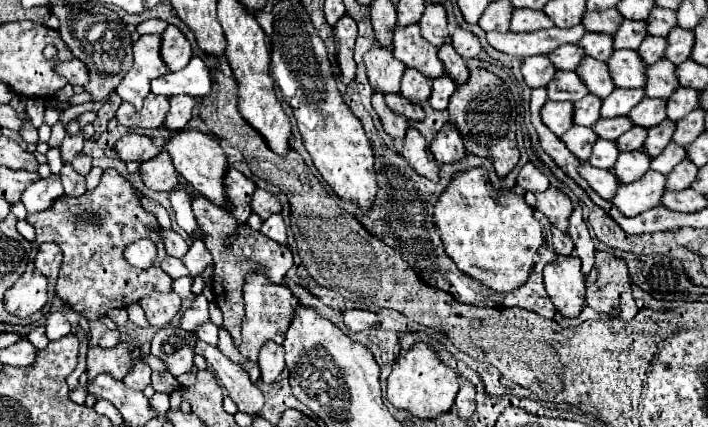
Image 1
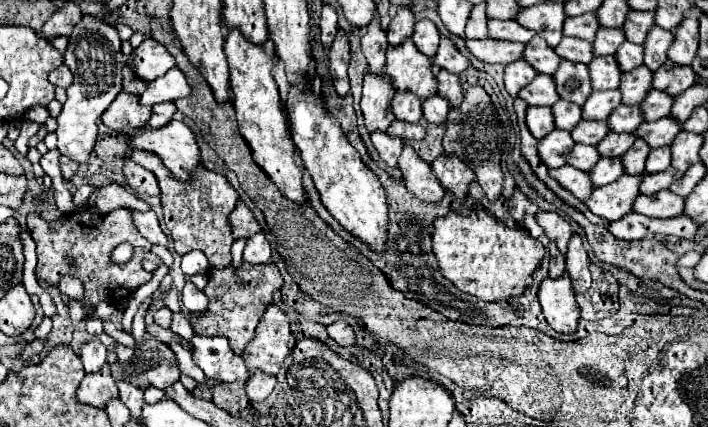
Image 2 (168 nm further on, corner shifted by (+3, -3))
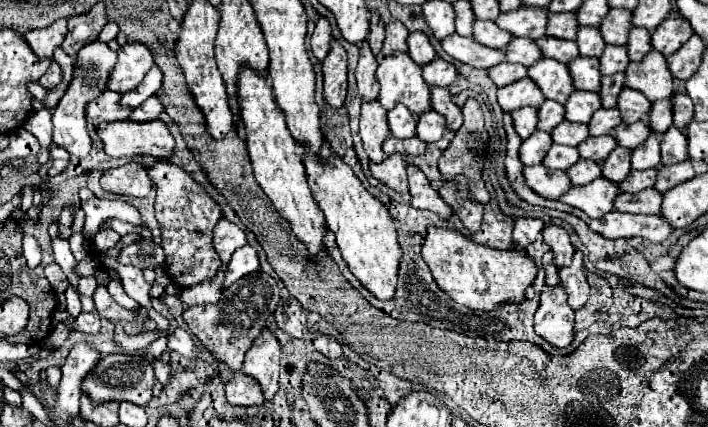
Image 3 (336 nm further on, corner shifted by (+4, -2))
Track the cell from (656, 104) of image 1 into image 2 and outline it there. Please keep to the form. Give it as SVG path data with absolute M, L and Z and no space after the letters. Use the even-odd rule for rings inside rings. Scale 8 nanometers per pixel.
M620 105L608 115L608 129L614 133L632 133L644 119L640 117L640 109L634 105Z

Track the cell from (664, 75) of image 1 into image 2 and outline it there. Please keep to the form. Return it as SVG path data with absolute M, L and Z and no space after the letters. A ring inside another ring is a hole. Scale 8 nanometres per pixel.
M644 65L624 73L620 77L620 93L622 93L622 103L624 105L638 105L646 93L650 91L652 83L652 71L644 69Z

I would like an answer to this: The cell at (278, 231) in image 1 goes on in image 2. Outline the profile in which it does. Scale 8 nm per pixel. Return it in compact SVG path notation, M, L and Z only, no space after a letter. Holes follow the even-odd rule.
M256 233L254 237L250 237L246 241L244 247L244 261L252 263L252 265L262 265L262 263L270 263L270 243L266 241L264 233Z

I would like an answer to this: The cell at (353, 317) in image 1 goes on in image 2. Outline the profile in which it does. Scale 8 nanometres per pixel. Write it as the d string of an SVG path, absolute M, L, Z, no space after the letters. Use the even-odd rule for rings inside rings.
M334 321L332 325L326 327L326 333L330 339L334 339L338 345L346 347L346 345L354 345L354 329L350 325L346 325L344 321Z

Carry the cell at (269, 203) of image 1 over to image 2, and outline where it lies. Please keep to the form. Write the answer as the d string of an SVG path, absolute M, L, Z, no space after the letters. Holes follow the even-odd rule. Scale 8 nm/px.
M238 203L238 205L236 205L236 209L230 213L228 221L230 221L230 227L232 227L232 237L234 237L234 241L238 241L238 239L248 239L248 237L252 237L254 233L260 231L258 221L254 219L252 211L250 211L244 203Z

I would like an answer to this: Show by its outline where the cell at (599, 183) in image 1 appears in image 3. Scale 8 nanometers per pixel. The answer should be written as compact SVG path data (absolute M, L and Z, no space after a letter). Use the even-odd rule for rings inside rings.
M543 164L539 166L525 166L523 170L527 184L541 194L543 198L551 198L557 200L559 196L563 196L563 192L571 190L571 180L567 180L567 172L563 170L549 170L543 168Z

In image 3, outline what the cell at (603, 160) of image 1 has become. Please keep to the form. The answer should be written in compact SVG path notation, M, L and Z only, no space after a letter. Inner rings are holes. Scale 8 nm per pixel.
M553 144L553 148L547 152L543 164L545 164L547 168L567 170L567 168L571 168L571 164L575 164L579 158L581 158L581 156L579 156L579 150L577 150L577 148Z

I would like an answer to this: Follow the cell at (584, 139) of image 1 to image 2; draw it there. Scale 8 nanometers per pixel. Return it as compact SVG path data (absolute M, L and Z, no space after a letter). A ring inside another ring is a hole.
M554 129L538 141L538 157L546 167L562 167L564 155L568 153L568 149L572 149L572 143L574 141L568 131Z

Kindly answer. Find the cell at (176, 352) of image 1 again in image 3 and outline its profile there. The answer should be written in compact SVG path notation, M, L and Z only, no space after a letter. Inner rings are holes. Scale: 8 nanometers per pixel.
M109 354L99 360L99 364L89 372L83 382L83 392L91 396L93 402L107 402L107 400L129 400L139 406L147 406L153 396L155 372L151 360L147 356L127 356L127 354Z

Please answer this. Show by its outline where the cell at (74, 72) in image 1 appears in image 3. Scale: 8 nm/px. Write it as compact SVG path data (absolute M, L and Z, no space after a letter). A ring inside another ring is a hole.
M51 62L51 66L47 68L47 72L41 76L39 84L41 84L41 86L45 86L45 88L49 88L49 90L53 90L53 88L57 88L57 86L61 84L61 80L63 80L61 66L59 66L57 62Z

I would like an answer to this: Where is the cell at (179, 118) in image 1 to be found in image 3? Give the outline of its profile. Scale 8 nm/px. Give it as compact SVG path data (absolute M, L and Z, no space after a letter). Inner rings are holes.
M151 96L147 98L139 108L133 110L133 114L129 116L129 120L135 120L135 122L149 122L149 120L155 120L159 118L159 114L163 112L163 104L157 96Z

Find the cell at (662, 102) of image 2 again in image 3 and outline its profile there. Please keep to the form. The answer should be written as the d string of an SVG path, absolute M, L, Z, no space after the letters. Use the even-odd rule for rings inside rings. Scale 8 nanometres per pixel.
M625 88L621 92L621 96L619 96L617 108L621 110L623 120L627 124L631 124L631 122L639 122L639 120L645 120L647 118L647 112L651 108L651 102L641 92L635 92L631 88Z

